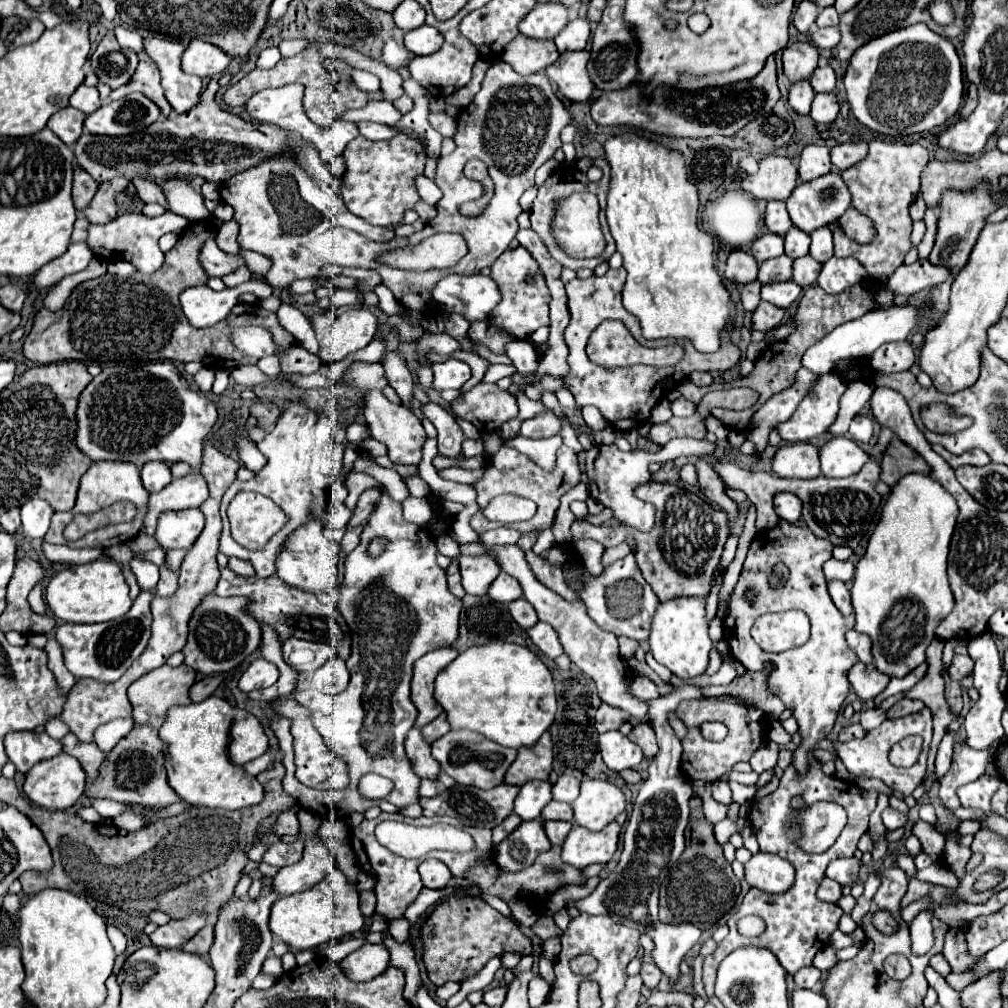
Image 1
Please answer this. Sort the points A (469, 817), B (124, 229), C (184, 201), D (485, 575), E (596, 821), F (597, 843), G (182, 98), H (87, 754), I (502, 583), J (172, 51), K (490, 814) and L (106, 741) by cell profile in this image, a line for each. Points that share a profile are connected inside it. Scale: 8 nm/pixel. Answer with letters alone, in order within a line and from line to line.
A K
B
C
D
E
F
G J
H
I
L

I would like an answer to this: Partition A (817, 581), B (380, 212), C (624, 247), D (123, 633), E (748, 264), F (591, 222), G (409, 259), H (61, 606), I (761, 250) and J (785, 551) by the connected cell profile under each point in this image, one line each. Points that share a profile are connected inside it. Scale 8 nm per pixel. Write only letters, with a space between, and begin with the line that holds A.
A J
B
C
D
E
F
G
H
I

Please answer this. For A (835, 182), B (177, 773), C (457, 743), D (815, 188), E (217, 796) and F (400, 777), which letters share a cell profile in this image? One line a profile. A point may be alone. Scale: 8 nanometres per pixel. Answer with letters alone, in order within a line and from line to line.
A D
B E
C
F

